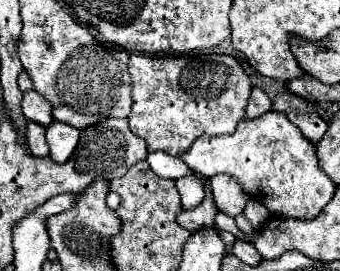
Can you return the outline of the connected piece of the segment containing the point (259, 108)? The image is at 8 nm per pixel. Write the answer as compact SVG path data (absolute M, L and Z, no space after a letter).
M255 87L251 91L251 97L249 97L249 105L247 105L247 117L249 119L255 119L255 117L261 117L263 113L271 111L271 99L265 95L263 89Z

